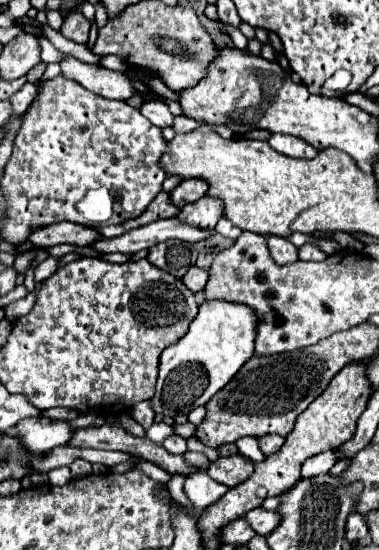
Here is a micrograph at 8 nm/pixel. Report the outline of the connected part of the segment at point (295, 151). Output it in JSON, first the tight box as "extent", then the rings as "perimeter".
{"extent":[268,135,318,159],"perimeter":[[[272,135],[268,139],[270,147],[276,149],[282,155],[294,157],[294,159],[314,159],[318,155],[316,149],[312,149],[312,145],[308,145],[306,141],[300,141],[298,137],[284,137],[284,135]]]}

